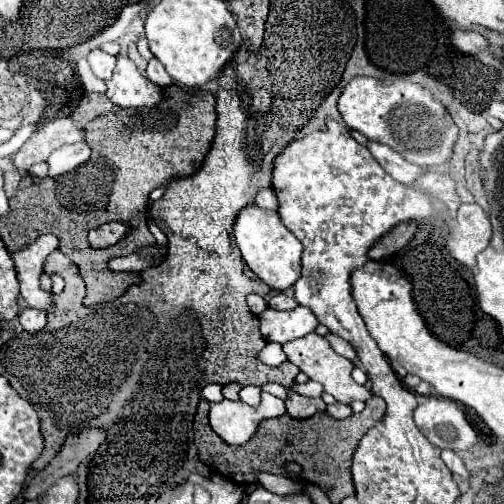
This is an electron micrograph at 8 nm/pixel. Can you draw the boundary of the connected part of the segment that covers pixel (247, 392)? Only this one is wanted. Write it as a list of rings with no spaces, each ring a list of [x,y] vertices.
[[[243,386],[241,392],[239,392],[241,400],[245,400],[247,404],[251,406],[257,406],[259,400],[261,400],[261,388],[259,386]]]

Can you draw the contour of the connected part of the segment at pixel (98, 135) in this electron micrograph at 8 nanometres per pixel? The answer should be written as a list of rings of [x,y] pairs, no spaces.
[[[179,86],[165,88],[167,100],[161,102],[159,106],[149,106],[149,108],[121,108],[113,106],[107,114],[101,118],[93,120],[85,132],[85,142],[93,150],[91,158],[81,164],[81,168],[59,176],[59,178],[37,178],[37,176],[23,176],[23,182],[19,186],[19,192],[11,198],[9,202],[9,212],[1,218],[1,236],[7,242],[7,248],[11,250],[23,250],[27,244],[31,244],[37,236],[41,234],[55,234],[61,240],[61,252],[69,256],[81,270],[81,276],[87,284],[87,294],[89,294],[89,306],[99,304],[99,302],[109,302],[125,292],[125,288],[139,284],[141,274],[139,272],[113,272],[107,268],[107,260],[103,258],[103,250],[93,250],[89,248],[87,242],[87,232],[95,226],[101,226],[105,222],[131,222],[145,218],[147,212],[147,202],[149,194],[171,182],[173,178],[183,178],[183,176],[193,176],[215,136],[215,96],[207,90],[197,90],[197,92],[185,92]]]

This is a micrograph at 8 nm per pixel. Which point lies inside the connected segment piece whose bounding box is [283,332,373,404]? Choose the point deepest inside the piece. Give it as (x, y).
(312, 354)

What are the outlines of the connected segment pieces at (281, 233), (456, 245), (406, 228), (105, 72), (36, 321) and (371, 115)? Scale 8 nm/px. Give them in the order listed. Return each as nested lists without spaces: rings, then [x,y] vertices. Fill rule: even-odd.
[[[257,204],[247,206],[235,220],[235,238],[249,270],[263,280],[269,288],[283,292],[291,288],[301,276],[301,250],[303,244],[287,230],[277,212],[265,212]]]
[[[461,204],[447,236],[449,254],[467,268],[473,268],[475,256],[489,246],[489,240],[489,214],[479,204]]]
[[[409,220],[409,222],[401,222],[397,224],[395,228],[391,228],[391,232],[387,232],[385,236],[381,236],[367,252],[367,256],[371,260],[383,260],[395,252],[399,252],[415,234],[415,222]]]
[[[93,50],[93,52],[89,54],[89,64],[91,64],[93,72],[95,72],[101,80],[107,80],[107,76],[113,72],[115,60],[117,60],[115,56],[111,56],[111,54],[103,52],[103,50]]]
[[[25,308],[19,314],[19,322],[21,322],[21,326],[23,326],[25,332],[31,332],[33,334],[33,332],[39,332],[39,330],[45,328],[47,316],[45,316],[45,312],[37,312],[33,308]]]
[[[369,76],[353,78],[341,92],[337,108],[343,122],[373,142],[381,142],[401,152],[405,160],[423,168],[449,160],[457,140],[457,126],[445,106],[415,82],[383,82]]]

